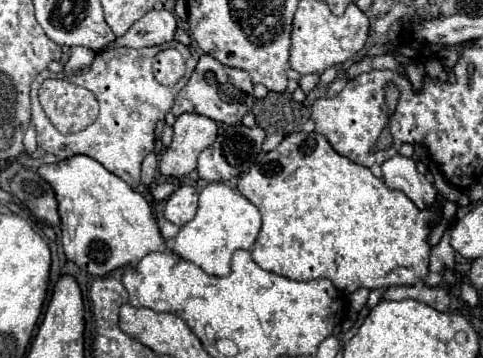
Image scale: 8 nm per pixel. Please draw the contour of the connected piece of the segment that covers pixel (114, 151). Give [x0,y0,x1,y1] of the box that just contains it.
[30,40,198,188]

